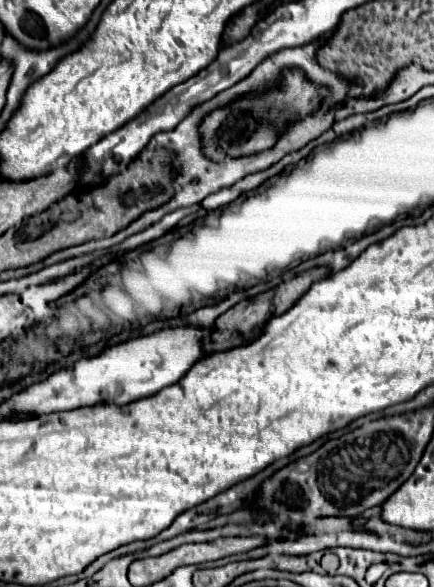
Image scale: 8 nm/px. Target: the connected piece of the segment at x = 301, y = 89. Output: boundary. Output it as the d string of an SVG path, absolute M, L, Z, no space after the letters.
M290 69L282 73L282 91L272 91L266 95L248 97L240 103L232 103L230 107L216 109L204 119L202 129L202 141L204 141L204 153L210 159L222 159L222 157L240 157L240 155L252 155L260 153L276 143L280 127L288 119L296 119L298 115L308 115L314 109L318 109L318 87L314 87L300 69Z

